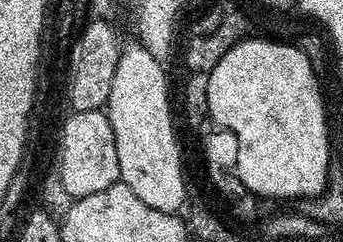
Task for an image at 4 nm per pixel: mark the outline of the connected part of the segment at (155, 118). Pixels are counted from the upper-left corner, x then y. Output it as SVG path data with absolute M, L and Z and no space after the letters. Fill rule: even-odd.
M141 44L121 47L118 67L112 76L112 88L104 107L116 140L118 173L144 204L165 214L178 214L187 201L188 182L182 179L182 150L174 131L170 111L170 90L166 87L163 63Z

